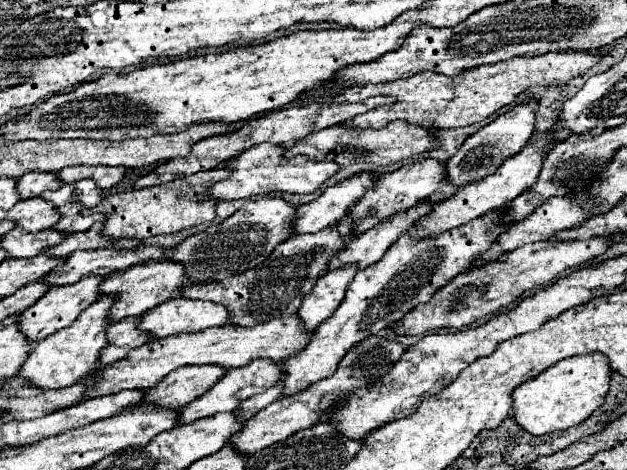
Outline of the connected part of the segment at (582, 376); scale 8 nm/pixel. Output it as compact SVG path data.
M601 353L563 359L545 369L541 375L515 387L511 415L519 423L519 427L523 427L531 435L547 435L553 431L569 429L585 421L597 407L603 405L609 391L609 379L611 369L607 365L607 357L603 357Z

